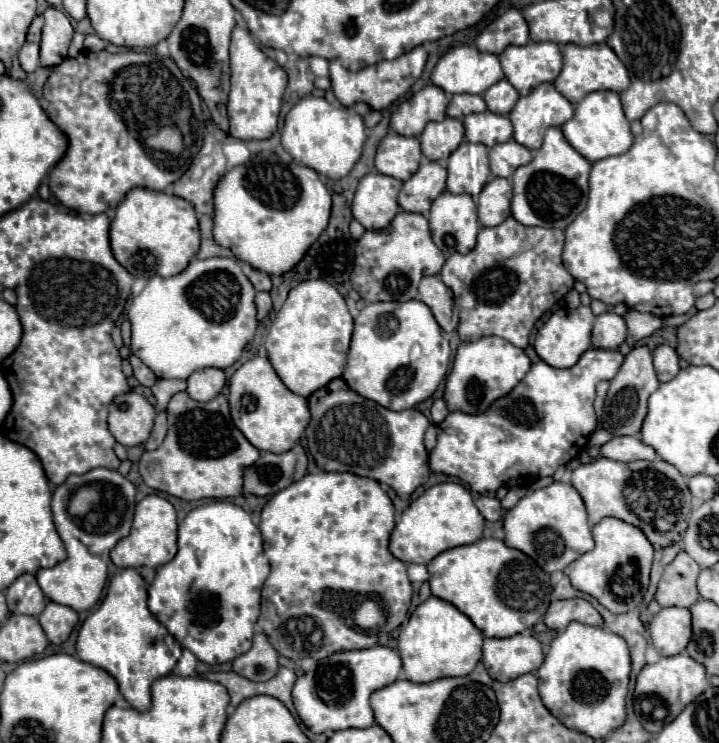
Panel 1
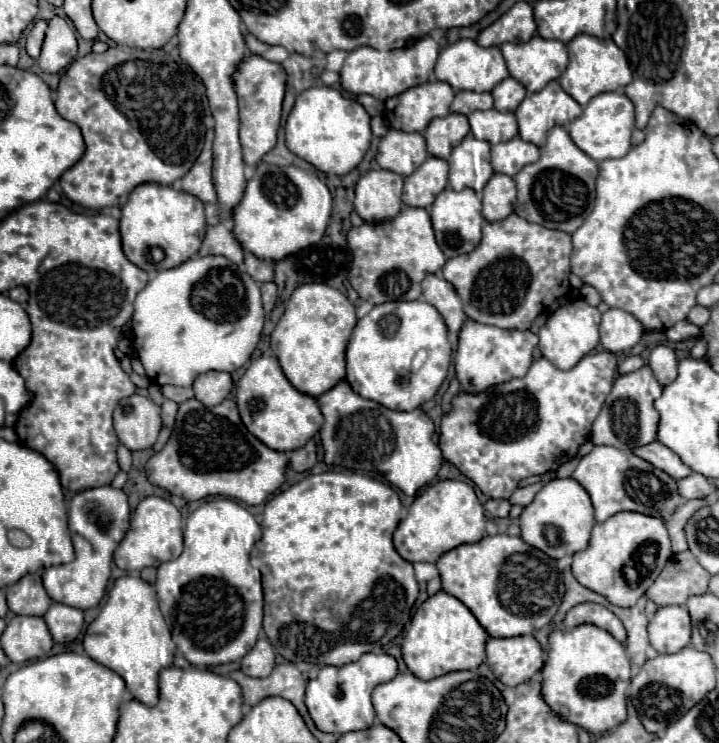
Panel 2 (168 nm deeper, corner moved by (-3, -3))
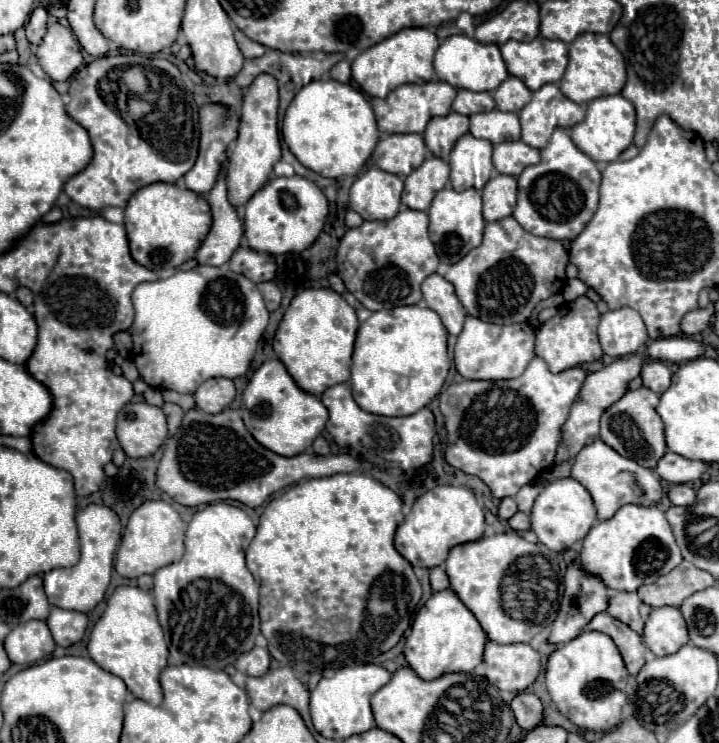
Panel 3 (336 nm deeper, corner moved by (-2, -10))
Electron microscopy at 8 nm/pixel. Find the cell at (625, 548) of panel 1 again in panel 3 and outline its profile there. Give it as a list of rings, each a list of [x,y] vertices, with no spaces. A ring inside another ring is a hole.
[[[655,504],[621,506],[609,520],[599,522],[589,530],[579,556],[585,572],[601,576],[613,590],[629,592],[635,592],[641,584],[651,584],[659,576],[669,574],[683,560],[671,526]]]

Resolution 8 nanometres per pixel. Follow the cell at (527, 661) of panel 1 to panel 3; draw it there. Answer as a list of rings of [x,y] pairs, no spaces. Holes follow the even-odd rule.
[[[485,644],[487,680],[499,690],[523,692],[539,676],[539,654],[529,644]]]

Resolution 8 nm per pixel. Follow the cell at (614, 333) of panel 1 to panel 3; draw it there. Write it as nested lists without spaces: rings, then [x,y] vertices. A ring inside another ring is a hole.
[[[633,308],[609,310],[601,316],[599,342],[607,356],[619,358],[639,352],[647,344],[647,330]]]

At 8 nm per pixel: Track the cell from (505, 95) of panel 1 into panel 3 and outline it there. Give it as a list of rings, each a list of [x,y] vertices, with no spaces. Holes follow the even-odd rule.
[[[509,76],[499,88],[495,88],[493,92],[495,104],[499,110],[503,112],[519,112],[533,96],[533,92],[515,76]]]

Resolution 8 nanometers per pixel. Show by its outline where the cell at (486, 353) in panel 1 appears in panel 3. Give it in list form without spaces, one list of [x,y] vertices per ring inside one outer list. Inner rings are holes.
[[[475,316],[465,318],[465,328],[457,336],[455,366],[467,380],[507,380],[523,374],[535,346],[535,330],[529,324],[489,324]]]

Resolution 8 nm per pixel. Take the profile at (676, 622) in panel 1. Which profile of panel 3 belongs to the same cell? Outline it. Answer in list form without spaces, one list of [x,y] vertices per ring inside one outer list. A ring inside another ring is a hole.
[[[671,606],[653,608],[645,622],[643,642],[655,656],[667,656],[685,646],[689,636],[681,610]]]

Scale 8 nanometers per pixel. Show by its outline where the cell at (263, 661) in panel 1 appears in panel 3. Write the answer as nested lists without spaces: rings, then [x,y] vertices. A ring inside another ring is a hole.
[[[255,646],[237,658],[235,668],[247,676],[263,676],[269,670],[269,662],[271,662],[269,650]]]

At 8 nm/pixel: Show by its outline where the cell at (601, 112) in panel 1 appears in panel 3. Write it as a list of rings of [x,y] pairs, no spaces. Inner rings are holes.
[[[621,94],[591,100],[587,104],[585,120],[581,124],[575,124],[573,128],[569,128],[569,136],[577,144],[577,148],[581,148],[581,152],[585,152],[591,160],[595,160],[599,164],[617,160],[619,154],[631,146],[633,134],[635,134],[635,108]]]

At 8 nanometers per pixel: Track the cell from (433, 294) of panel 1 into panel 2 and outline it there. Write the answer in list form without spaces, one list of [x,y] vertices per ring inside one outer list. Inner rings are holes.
[[[426,275],[422,281],[422,299],[440,311],[450,333],[460,331],[462,323],[466,321],[466,315],[462,311],[462,301],[456,289],[444,277]]]

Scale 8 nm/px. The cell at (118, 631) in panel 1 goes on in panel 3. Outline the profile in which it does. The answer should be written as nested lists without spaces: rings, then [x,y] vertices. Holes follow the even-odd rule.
[[[119,586],[107,600],[103,616],[91,630],[87,650],[103,670],[119,676],[133,696],[153,706],[161,704],[163,692],[159,674],[167,666],[169,650],[149,592],[137,586]]]

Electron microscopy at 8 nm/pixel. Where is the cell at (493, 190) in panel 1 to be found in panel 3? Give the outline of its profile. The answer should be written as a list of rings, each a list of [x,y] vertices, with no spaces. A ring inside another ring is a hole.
[[[495,174],[483,188],[483,218],[497,222],[513,212],[517,180],[513,176]]]

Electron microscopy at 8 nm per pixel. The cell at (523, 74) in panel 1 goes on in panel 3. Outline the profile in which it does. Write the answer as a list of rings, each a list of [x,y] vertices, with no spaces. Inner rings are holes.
[[[543,36],[533,38],[531,42],[517,42],[517,40],[509,40],[505,44],[501,44],[501,54],[503,60],[507,64],[507,70],[521,78],[525,82],[525,86],[529,90],[537,90],[543,84],[551,84],[551,82],[559,82],[565,68],[567,68],[567,44],[561,40],[549,40]]]

